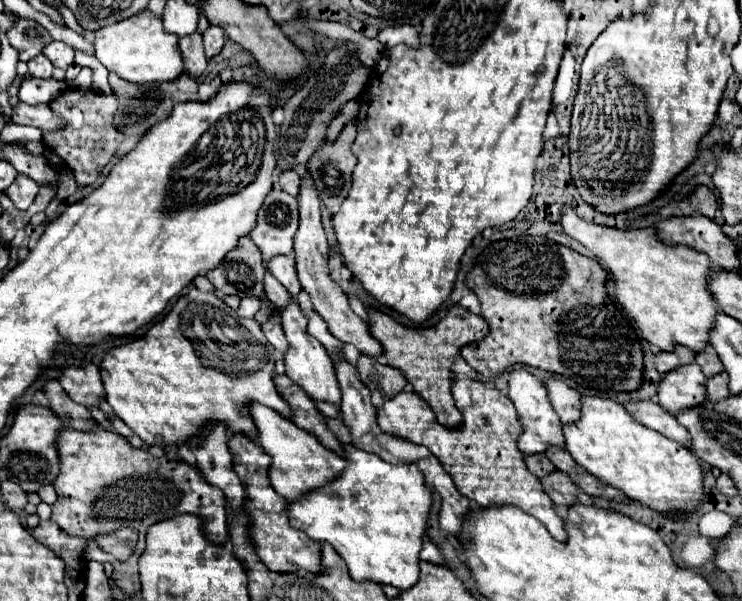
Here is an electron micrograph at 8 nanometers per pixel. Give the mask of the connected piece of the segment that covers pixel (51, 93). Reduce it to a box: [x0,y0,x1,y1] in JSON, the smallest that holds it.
[18,78,66,104]

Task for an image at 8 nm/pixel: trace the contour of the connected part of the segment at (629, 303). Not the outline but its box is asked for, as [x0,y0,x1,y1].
[562,210,718,352]

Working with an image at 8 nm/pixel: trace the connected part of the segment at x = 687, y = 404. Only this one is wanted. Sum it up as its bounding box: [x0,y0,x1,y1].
[658,364,706,414]

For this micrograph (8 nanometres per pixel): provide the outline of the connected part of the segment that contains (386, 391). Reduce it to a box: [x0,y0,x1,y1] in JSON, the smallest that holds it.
[358,356,406,398]

